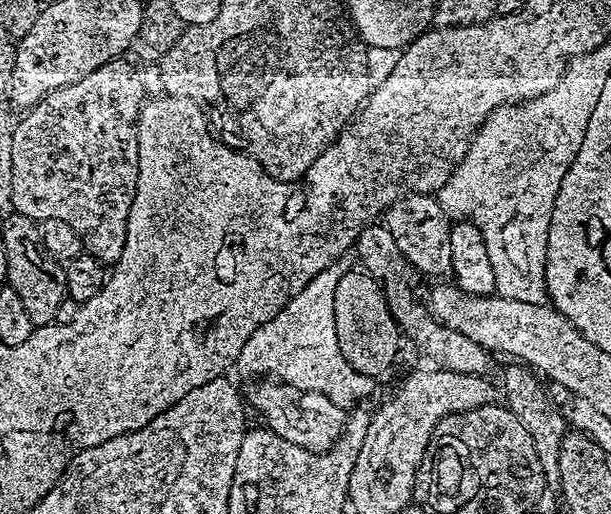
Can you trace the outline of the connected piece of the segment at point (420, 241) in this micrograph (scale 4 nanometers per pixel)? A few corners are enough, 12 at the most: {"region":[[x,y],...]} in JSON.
{"region":[[431,195],[381,223],[412,272],[450,276],[451,230]]}

